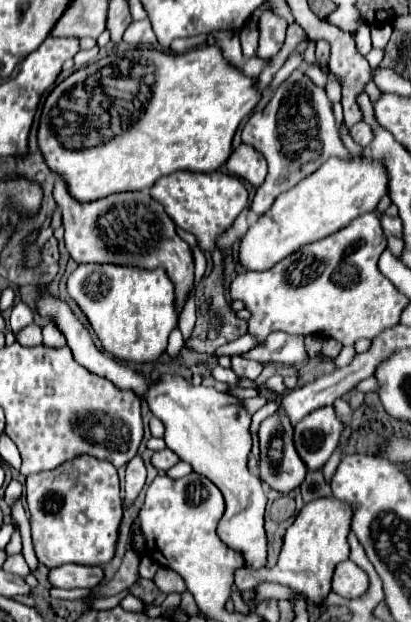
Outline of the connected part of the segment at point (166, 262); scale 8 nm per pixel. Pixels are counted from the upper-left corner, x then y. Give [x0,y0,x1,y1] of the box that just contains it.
[53,179,193,307]

